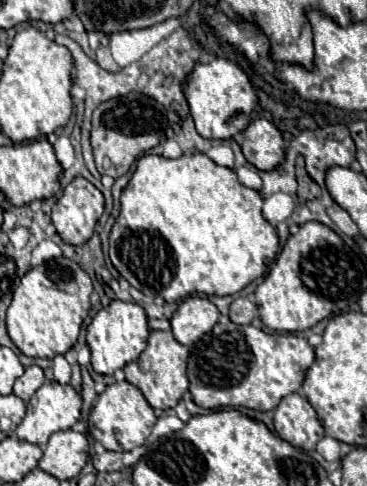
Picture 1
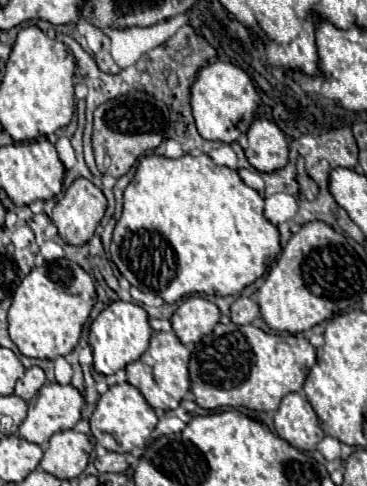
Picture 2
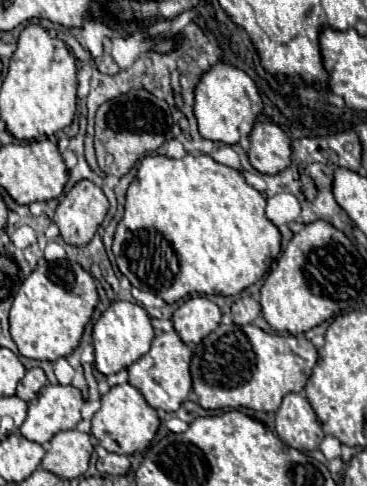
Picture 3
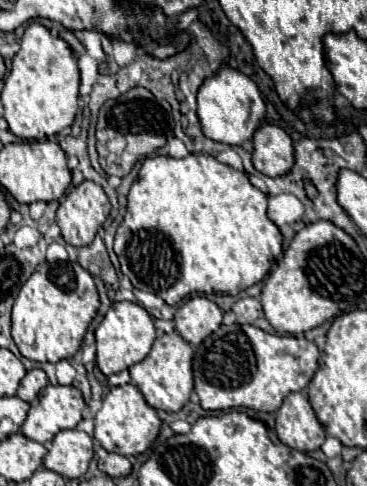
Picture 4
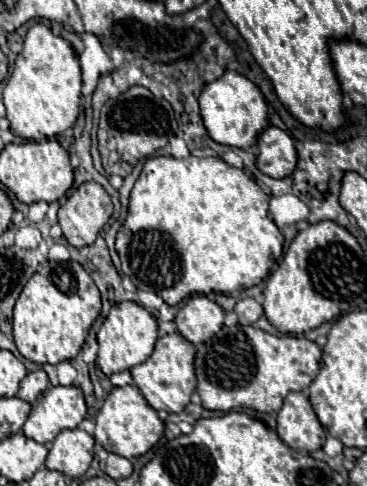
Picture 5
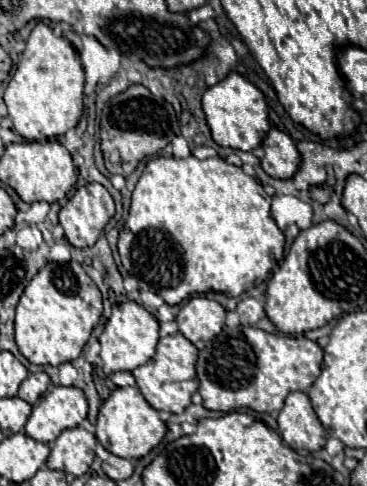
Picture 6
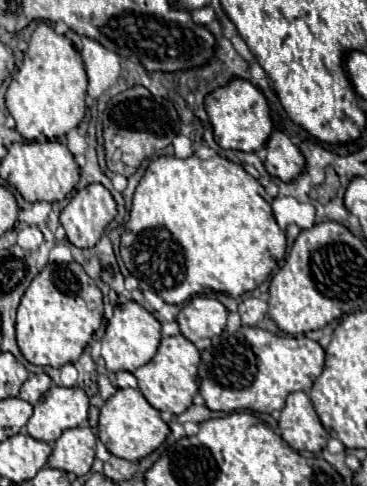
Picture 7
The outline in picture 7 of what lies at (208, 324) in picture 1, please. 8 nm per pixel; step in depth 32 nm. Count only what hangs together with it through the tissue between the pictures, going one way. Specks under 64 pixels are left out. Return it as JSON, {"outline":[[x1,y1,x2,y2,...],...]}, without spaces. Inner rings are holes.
{"outline":[[206,296,192,298,178,314,180,332,190,342,222,334,222,330,226,328,226,320,228,320,226,306]]}

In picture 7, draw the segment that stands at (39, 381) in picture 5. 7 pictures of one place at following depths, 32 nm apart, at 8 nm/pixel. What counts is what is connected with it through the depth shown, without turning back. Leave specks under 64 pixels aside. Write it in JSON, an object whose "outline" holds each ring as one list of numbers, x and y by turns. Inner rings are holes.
{"outline":[[30,374,30,378,20,388,20,398,30,404,36,404,48,392,50,384,52,380,48,374]]}

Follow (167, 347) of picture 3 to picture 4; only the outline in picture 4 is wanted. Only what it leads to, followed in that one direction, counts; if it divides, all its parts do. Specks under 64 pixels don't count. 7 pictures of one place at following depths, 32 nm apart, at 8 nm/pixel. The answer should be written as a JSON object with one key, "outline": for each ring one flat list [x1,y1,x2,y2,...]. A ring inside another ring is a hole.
{"outline":[[178,332,164,334,164,336,156,338,156,342,152,346,152,352,142,362,138,362,130,368,132,384,138,386,138,390,144,394,146,402,154,410,180,412,182,406,190,400,190,394,194,390,192,358,194,358,192,346]]}

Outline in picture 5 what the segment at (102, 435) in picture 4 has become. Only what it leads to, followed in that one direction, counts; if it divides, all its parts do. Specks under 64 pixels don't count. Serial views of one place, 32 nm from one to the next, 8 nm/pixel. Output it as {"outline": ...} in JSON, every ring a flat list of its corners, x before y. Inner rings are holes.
{"outline":[[136,386,112,388,96,414,96,442,102,444,104,450,124,458,138,458,146,454,162,438,162,434,164,422,158,418,158,412,144,400,142,392]]}

